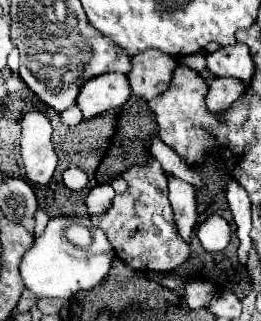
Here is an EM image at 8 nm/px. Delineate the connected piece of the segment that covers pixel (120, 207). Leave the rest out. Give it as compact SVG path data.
M150 161L146 167L134 167L122 173L128 181L128 191L114 197L112 207L104 215L90 217L94 227L100 227L112 241L116 255L128 267L136 271L160 271L168 273L188 259L188 243L178 235L174 223L174 211L168 201L166 173L158 161Z

